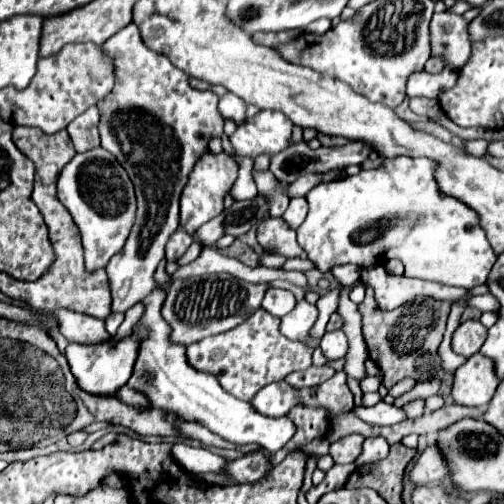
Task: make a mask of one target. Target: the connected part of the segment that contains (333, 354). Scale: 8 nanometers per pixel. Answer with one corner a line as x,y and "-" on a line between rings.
341,329
337,331
327,331
319,343
319,347
323,349
323,355
327,359
341,359
347,353
347,337

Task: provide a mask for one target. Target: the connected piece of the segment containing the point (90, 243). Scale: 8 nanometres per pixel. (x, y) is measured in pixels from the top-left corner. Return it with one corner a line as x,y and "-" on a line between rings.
103,147
77,153
59,173
57,197
69,209
81,231
87,271
105,267
111,255
127,241
135,219
135,193
127,171
119,165
117,157

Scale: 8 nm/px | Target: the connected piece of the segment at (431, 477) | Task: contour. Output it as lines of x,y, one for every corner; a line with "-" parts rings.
429,443
427,449
419,455
417,461
413,461
409,471
409,481
413,487
421,485
437,485
443,479
447,479
447,467
443,463
443,457
439,455
439,449
435,443

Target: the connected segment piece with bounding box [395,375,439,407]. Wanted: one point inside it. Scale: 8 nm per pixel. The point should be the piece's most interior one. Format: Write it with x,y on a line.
427,388

